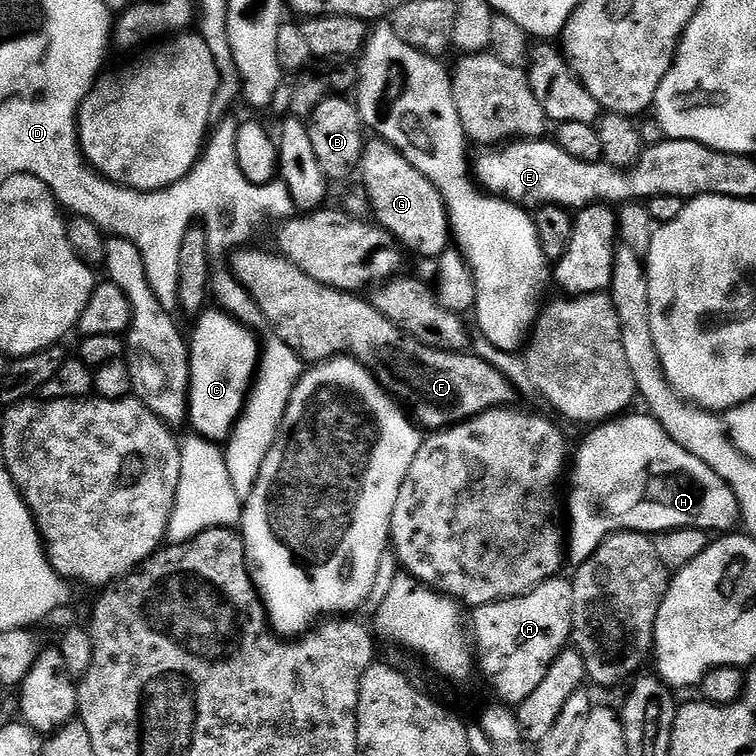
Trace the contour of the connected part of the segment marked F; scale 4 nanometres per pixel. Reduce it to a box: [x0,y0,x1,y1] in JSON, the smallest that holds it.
[231,246,517,430]

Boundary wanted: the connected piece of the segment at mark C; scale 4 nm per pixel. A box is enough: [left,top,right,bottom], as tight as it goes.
[187,310,262,442]

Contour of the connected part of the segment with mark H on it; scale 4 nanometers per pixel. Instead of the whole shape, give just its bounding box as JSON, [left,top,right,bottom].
[566,414,740,565]

